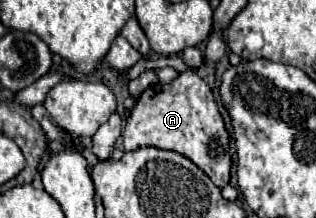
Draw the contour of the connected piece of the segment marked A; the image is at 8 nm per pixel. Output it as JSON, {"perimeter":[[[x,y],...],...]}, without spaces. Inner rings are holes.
{"perimeter":[[[185,70],[169,84],[149,86],[135,102],[131,118],[123,128],[125,150],[141,146],[157,146],[163,150],[175,150],[195,162],[215,186],[229,184],[231,152],[229,134],[215,104],[211,87],[193,70]]]}

